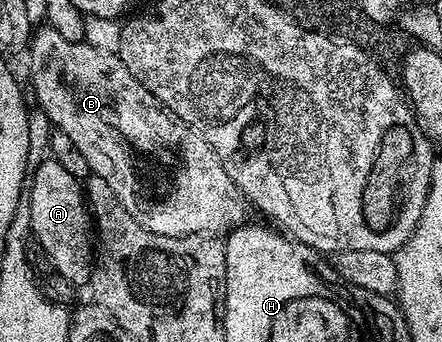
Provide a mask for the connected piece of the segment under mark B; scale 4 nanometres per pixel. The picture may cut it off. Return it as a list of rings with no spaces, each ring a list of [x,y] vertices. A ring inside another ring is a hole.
[[[50,25],[41,26],[30,38],[31,49],[36,49],[37,54],[36,67],[32,70],[36,102],[53,127],[74,140],[78,152],[86,156],[89,171],[109,182],[114,195],[143,230],[179,239],[184,234],[220,236],[245,225],[250,202],[234,180],[230,180],[218,151],[200,131],[180,121],[143,84],[134,80],[119,53],[101,52],[82,40],[58,36]]]

